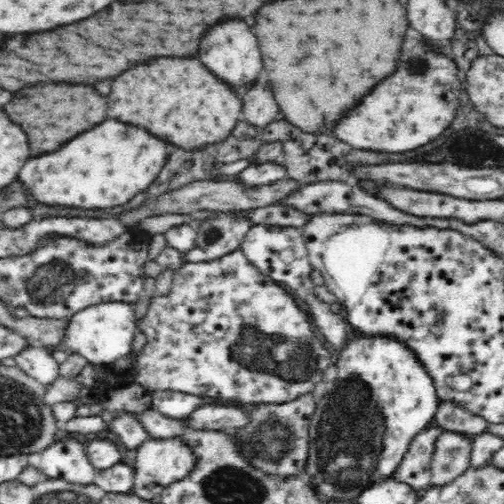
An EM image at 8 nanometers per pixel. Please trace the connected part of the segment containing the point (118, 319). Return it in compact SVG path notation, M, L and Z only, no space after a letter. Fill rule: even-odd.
M102 301L75 310L66 318L59 330L58 346L66 352L80 354L92 364L111 364L134 352L134 336L140 331L133 304Z

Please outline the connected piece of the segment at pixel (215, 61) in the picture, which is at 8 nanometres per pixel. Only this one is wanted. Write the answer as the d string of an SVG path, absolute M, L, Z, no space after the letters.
M238 19L222 21L220 25L214 26L202 38L200 60L214 76L218 76L228 86L234 86L234 90L244 90L252 86L264 72L262 56L258 50L256 36L248 30L248 26Z

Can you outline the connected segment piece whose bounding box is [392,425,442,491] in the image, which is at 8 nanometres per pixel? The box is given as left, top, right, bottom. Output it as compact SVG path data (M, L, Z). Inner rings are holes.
M430 426L426 431L418 434L418 438L414 438L410 452L406 454L406 458L402 460L400 470L394 479L409 484L414 490L426 490L432 486L431 484L431 468L430 461L434 448L435 438L442 432L442 428Z

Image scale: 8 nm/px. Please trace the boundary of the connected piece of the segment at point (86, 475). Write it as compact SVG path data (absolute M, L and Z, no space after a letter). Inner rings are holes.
M68 434L40 451L39 468L50 478L63 478L76 484L92 483L97 468L90 461L87 445L80 438Z

